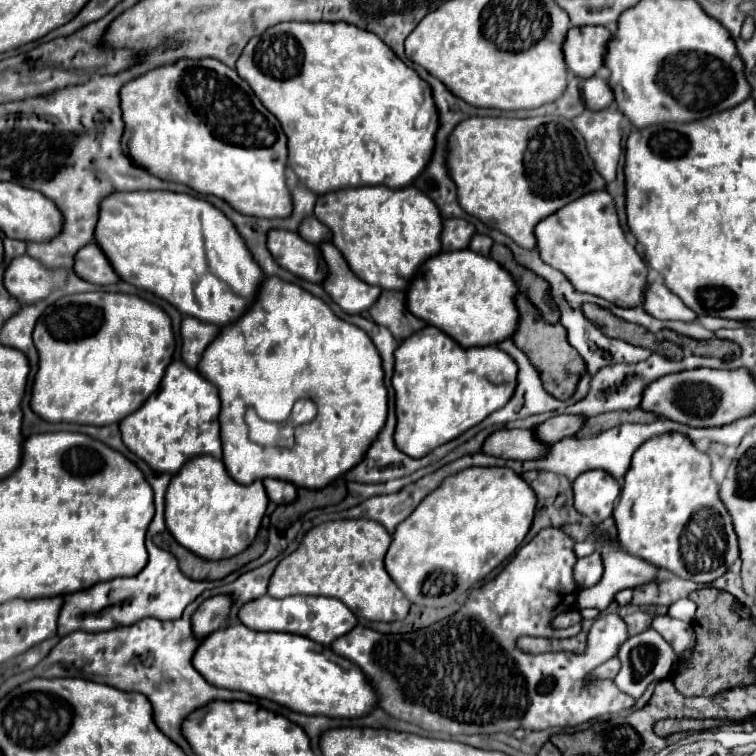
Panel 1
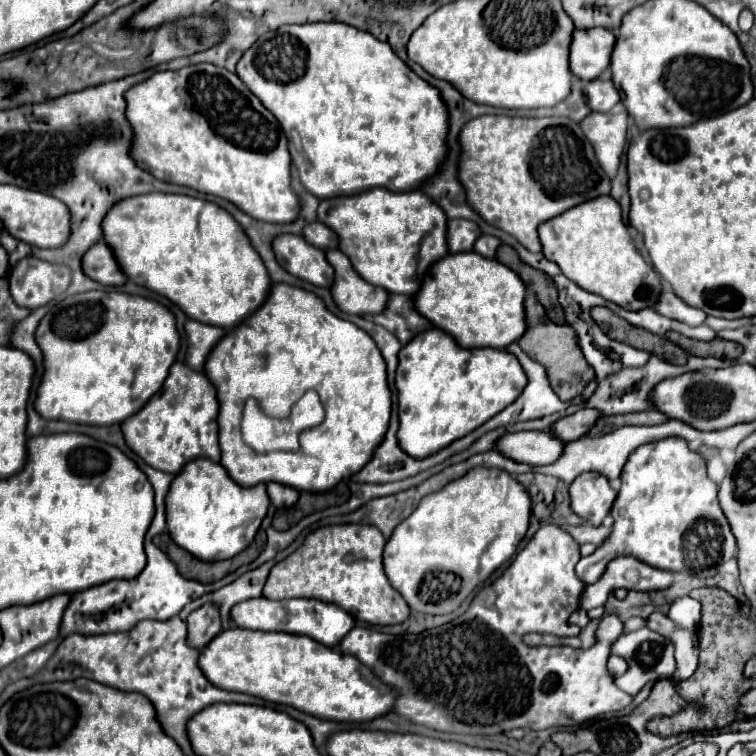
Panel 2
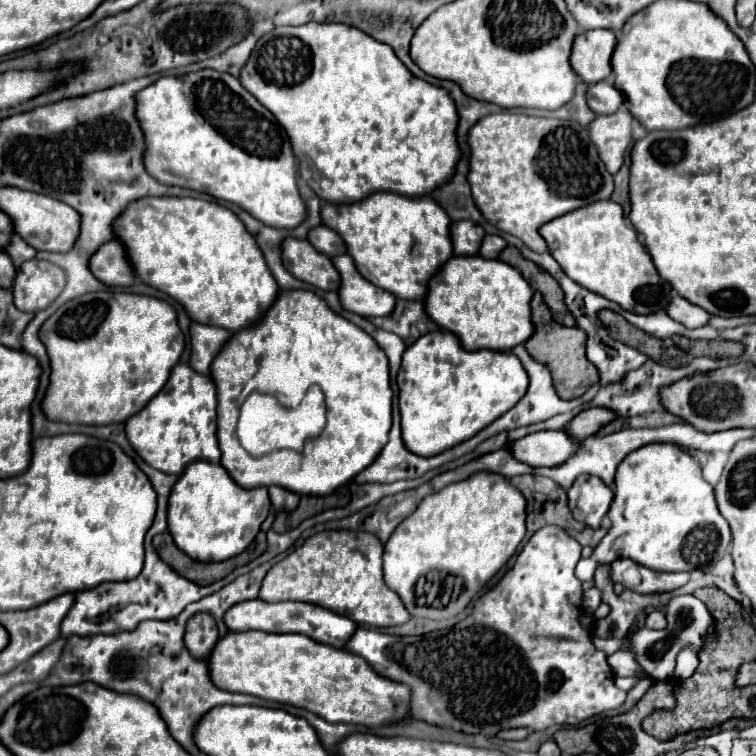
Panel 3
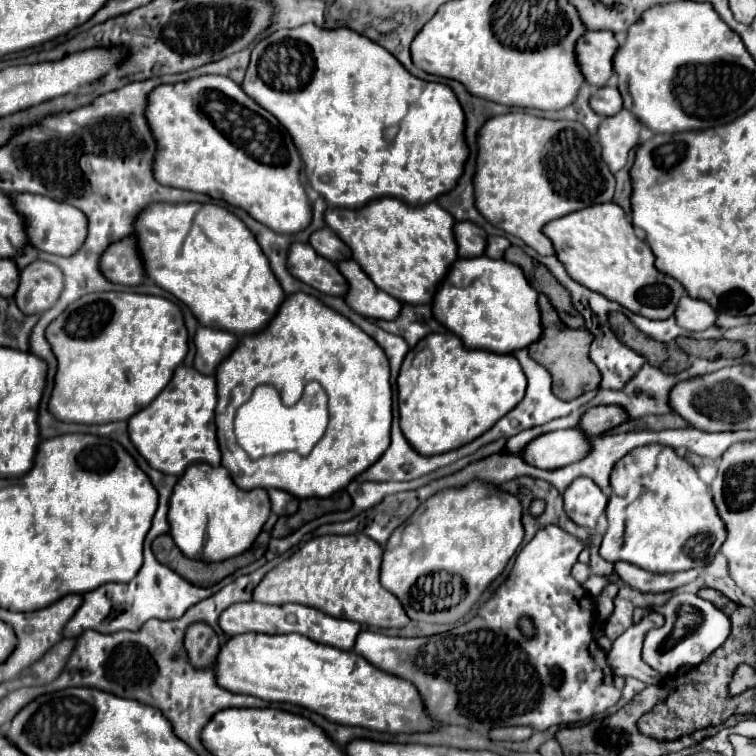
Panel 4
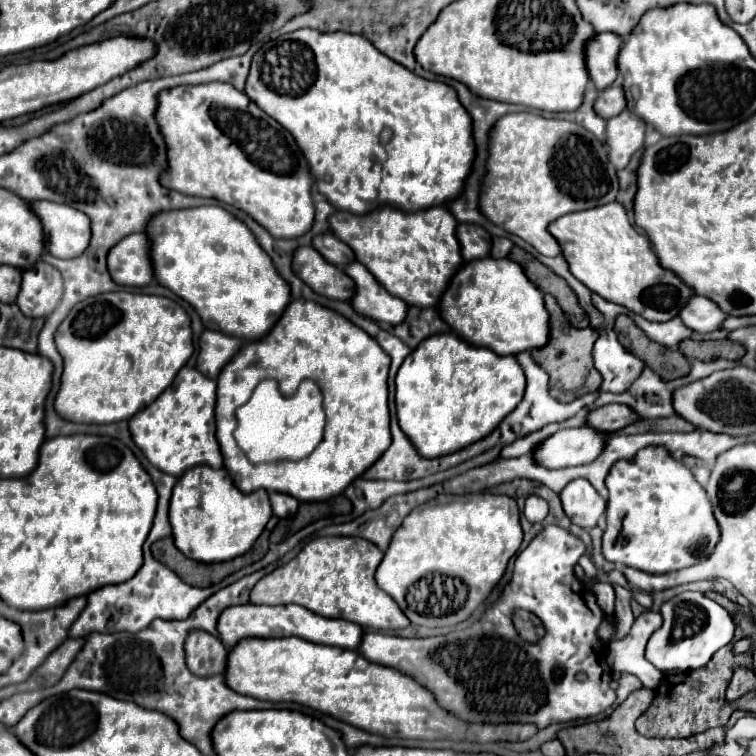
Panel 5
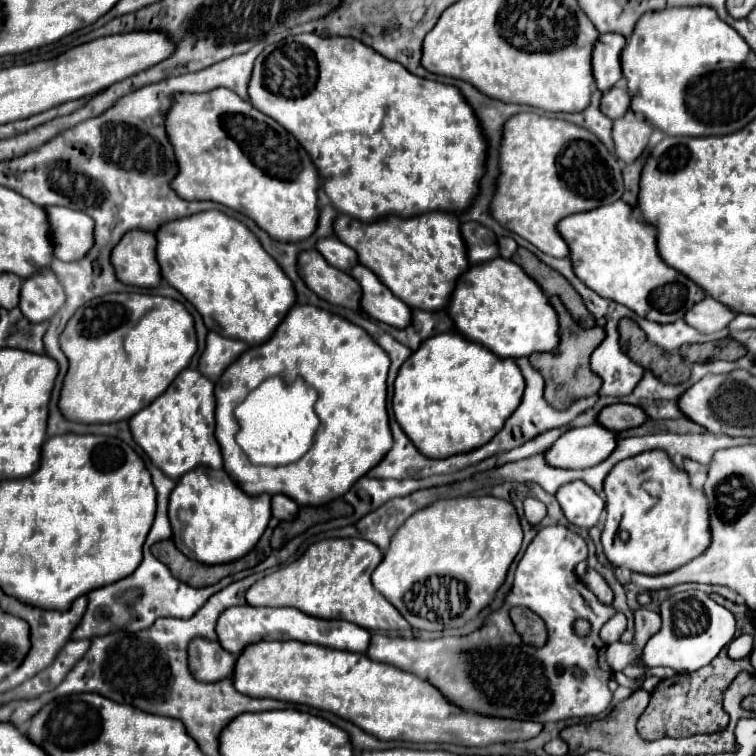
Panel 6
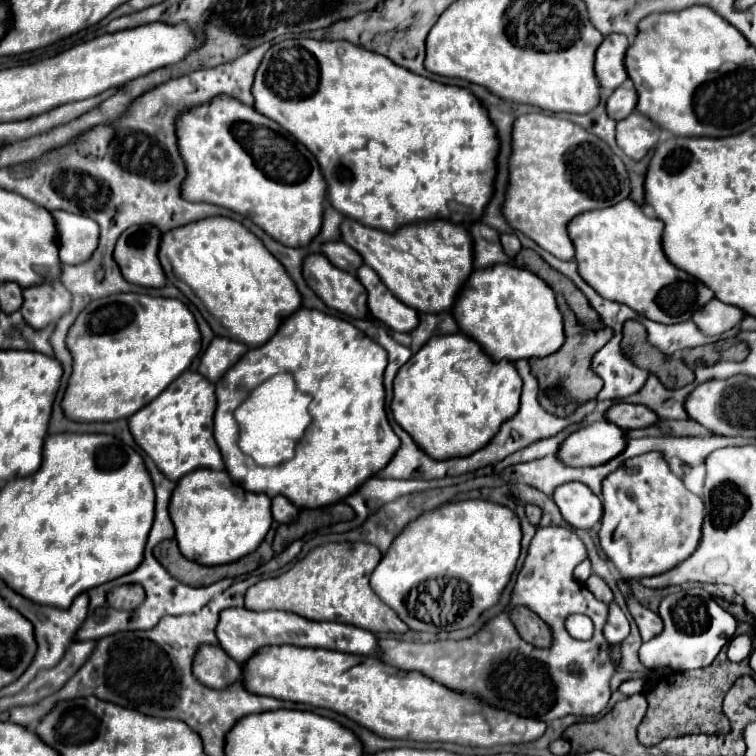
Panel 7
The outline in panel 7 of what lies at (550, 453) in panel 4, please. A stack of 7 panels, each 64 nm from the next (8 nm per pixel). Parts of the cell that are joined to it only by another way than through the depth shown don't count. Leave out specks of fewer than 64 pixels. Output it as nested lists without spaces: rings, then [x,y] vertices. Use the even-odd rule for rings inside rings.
[[[604,420],[572,432],[560,444],[556,458],[568,462],[568,466],[598,466],[618,456],[624,446],[624,430]]]

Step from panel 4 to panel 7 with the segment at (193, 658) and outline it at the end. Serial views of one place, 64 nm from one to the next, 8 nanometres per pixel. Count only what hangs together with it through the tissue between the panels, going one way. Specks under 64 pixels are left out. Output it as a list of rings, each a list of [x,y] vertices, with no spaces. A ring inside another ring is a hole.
[[[200,646],[196,652],[192,674],[208,688],[226,688],[240,680],[242,670],[236,660],[232,660],[220,646]]]

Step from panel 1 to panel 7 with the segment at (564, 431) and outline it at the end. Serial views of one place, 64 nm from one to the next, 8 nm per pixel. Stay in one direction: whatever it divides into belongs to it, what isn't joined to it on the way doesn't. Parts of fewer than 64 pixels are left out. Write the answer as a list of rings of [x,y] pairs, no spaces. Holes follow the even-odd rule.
[[[616,402],[614,406],[610,406],[604,418],[622,430],[646,428],[656,422],[656,414],[650,408],[640,404],[626,404],[626,402]]]

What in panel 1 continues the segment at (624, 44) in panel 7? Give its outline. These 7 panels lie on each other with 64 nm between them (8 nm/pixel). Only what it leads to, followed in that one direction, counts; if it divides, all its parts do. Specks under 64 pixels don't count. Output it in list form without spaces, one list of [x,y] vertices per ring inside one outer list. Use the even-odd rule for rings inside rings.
[[[604,26],[570,28],[564,38],[564,62],[578,78],[590,78],[604,62],[604,50],[610,40]]]

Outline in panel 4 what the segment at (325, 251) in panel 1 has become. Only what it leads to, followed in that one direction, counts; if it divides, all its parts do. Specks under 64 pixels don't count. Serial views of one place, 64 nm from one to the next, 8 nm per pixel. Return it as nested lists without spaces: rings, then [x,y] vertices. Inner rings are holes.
[[[354,260],[338,262],[338,270],[348,278],[348,298],[344,300],[354,312],[382,320],[394,320],[400,314],[400,302],[376,288]]]

